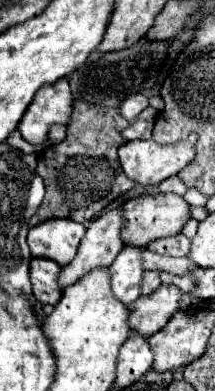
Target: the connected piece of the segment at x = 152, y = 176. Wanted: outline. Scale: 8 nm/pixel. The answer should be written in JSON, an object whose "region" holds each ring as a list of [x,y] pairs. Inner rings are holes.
{"region":[[[131,140],[119,148],[119,160],[125,174],[139,184],[159,184],[183,170],[195,158],[195,144],[181,140],[175,144],[157,144],[151,140]]]}

